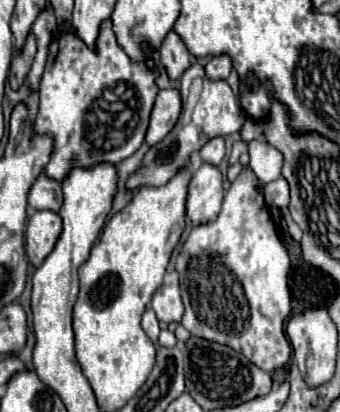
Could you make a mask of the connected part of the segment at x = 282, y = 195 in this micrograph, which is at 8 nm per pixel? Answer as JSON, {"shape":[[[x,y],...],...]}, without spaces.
{"shape":[[[283,177],[265,185],[263,193],[265,193],[265,199],[267,199],[269,207],[279,207],[281,209],[281,207],[289,205],[289,187],[287,187],[287,181]]]}

